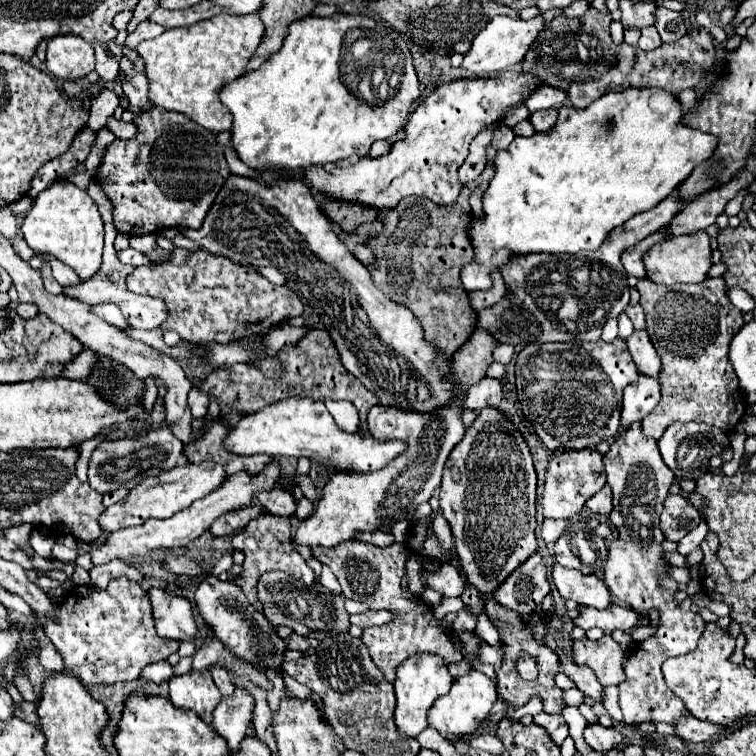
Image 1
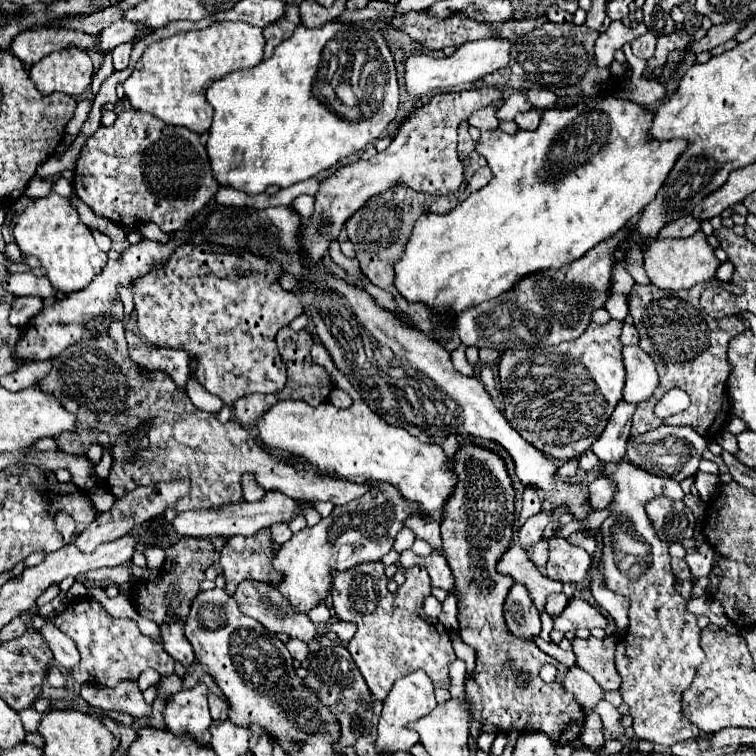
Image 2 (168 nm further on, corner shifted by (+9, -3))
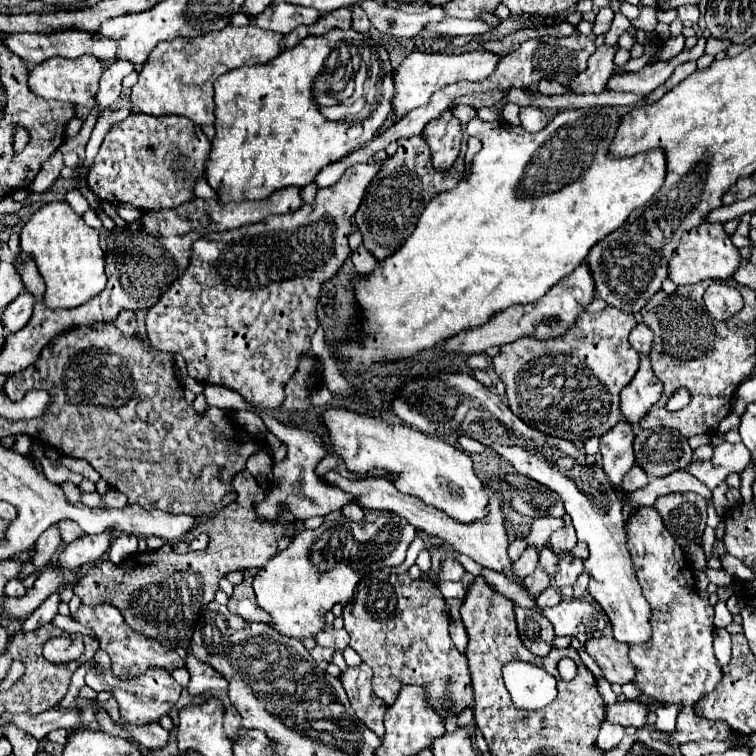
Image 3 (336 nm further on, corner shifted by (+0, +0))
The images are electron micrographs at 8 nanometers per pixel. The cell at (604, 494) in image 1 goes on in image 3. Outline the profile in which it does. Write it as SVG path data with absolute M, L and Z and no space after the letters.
M633 466L627 474L625 474L625 478L623 478L623 490L625 492L633 492L633 490L639 490L639 488L643 488L643 486L647 486L647 474L645 474L645 470L641 470L639 466Z

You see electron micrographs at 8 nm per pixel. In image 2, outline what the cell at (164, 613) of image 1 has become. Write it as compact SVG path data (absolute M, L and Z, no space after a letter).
M168 617L168 621L160 625L160 637L164 651L168 651L174 657L174 661L184 663L186 667L194 661L192 645L184 637L184 621L176 621L176 617Z

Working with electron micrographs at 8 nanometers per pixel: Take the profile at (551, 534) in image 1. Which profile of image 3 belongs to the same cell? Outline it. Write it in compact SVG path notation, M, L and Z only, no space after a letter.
M535 570L529 578L525 578L523 580L523 584L521 584L521 588L535 600L547 586L551 586L551 578L543 572L543 570Z

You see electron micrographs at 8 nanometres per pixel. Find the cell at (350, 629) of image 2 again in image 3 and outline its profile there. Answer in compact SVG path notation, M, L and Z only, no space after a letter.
M327 628L325 632L315 636L317 644L323 648L331 648L331 650L343 650L349 644L349 634L345 630L335 630L335 628Z

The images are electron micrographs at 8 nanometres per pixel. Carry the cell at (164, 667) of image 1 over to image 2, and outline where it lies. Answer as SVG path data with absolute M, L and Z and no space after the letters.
M120 681L116 687L106 685L84 685L80 697L100 709L124 709L124 713L134 717L150 715L152 707L144 701L138 681Z

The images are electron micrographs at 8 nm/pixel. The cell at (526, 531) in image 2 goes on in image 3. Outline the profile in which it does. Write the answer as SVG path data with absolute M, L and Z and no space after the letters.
M527 548L523 554L521 554L521 558L511 566L511 570L513 570L513 574L517 576L517 578L527 578L529 574L533 574L533 570L535 570L535 566L537 566L537 560L539 560L539 554L537 554L537 550L535 548Z

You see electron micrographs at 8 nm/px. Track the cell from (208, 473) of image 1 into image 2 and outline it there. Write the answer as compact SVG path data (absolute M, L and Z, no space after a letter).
M162 481L162 483L152 483L152 485L146 485L146 487L136 487L132 493L126 493L124 497L116 499L112 509L108 509L104 513L98 513L96 519L80 533L80 537L76 539L74 545L80 551L90 553L100 543L114 541L114 539L130 533L134 527L140 527L144 523L150 523L156 517L162 517L168 507L172 507L176 501L180 501L184 495L188 495L188 489L190 489L188 481Z

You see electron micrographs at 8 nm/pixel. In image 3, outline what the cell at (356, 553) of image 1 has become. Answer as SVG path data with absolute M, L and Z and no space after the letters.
M380 570L369 572L369 574L365 576L365 580L361 580L361 584L357 586L357 600L355 600L353 604L345 604L345 606L343 606L343 620L345 620L345 630L347 630L349 636L351 636L349 646L351 646L351 648L363 658L363 662L367 662L367 664L371 666L371 670L373 670L373 692L377 694L377 698L381 698L387 706L391 706L391 704L397 700L399 690L401 690L403 684L417 684L417 686L423 686L423 688L427 690L429 706L433 704L433 706L437 708L437 714L441 714L441 718L445 720L445 718L451 716L451 714L459 714L459 712L465 710L465 708L473 708L473 688L471 688L471 676L469 676L469 668L467 668L467 658L465 658L465 654L461 654L461 652L455 648L455 644L451 642L451 636L449 636L449 634L437 634L437 632L439 632L439 612L437 612L437 608L439 608L439 598L437 598L437 592L429 592L429 594L423 596L423 584L433 584L433 582L427 582L425 578L412 581L407 571L400 575L387 575Z

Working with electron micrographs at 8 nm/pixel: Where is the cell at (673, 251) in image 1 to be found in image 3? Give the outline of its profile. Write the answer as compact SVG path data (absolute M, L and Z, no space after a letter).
M703 222L699 228L693 228L683 234L671 262L669 262L669 278L675 284L697 284L701 280L729 280L733 272L739 268L741 256L733 246L731 236L725 232L719 222Z

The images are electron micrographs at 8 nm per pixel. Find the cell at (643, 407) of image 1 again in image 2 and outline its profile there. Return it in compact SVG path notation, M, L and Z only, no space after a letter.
M624 399L620 401L620 405L616 405L604 433L596 439L596 443L592 445L594 455L602 461L602 463L618 463L624 459L626 453L626 443L630 437L630 427L632 427L632 415L636 411L636 405L628 405Z

